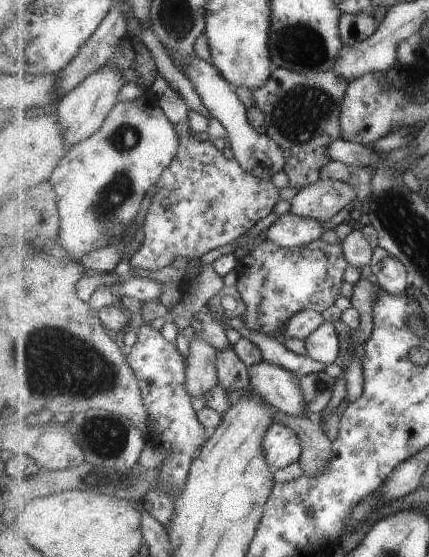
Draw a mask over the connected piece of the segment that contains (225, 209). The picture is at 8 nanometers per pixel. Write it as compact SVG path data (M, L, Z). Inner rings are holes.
M182 121L176 127L181 134L181 146L172 165L160 178L159 190L144 223L145 240L130 261L133 267L156 271L172 265L174 259L180 255L189 259L204 257L217 247L228 245L252 231L264 217L274 213L276 205L282 200L280 189L272 181L252 175L238 158L228 159L213 141L196 139L196 131L190 122Z

